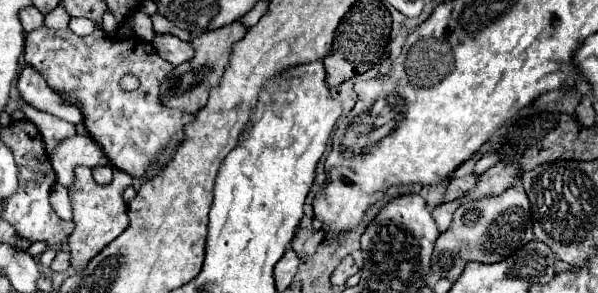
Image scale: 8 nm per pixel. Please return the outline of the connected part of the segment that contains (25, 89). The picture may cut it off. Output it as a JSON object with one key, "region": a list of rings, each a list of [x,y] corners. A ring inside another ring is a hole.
{"region":[[[30,66],[24,68],[20,74],[18,92],[24,102],[32,104],[42,112],[48,112],[72,124],[82,122],[82,110],[76,104],[70,104],[70,100],[66,100],[64,96],[58,96],[58,92],[54,92],[46,84],[46,80],[42,80],[42,74]]]}

